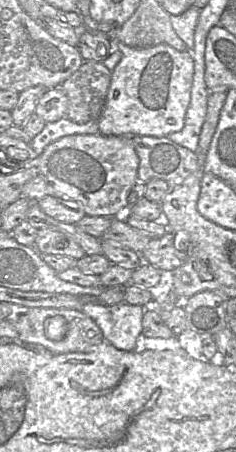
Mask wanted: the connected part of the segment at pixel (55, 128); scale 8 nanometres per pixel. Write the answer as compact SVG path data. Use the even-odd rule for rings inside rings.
M63 117L54 122L46 122L43 130L33 137L30 144L37 155L40 155L49 144L64 136L97 133L99 133L98 120L80 124Z

